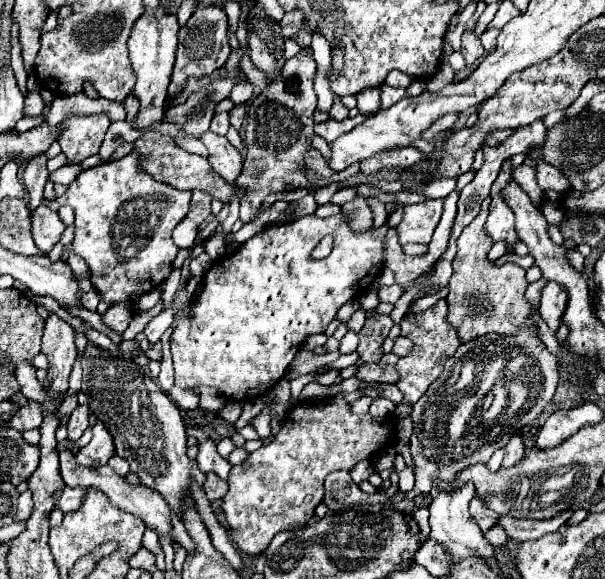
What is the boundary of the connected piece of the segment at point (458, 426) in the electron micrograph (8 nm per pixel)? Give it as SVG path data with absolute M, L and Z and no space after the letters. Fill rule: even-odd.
M520 331L516 337L484 335L484 339L462 343L410 413L414 421L410 453L416 477L412 495L426 491L424 485L430 483L430 475L452 479L460 467L488 463L492 453L502 449L512 433L518 433L542 413L556 385L558 357L552 355L536 335L528 335L528 331ZM494 387L510 387L510 405L502 407L500 413L490 411L496 399Z

